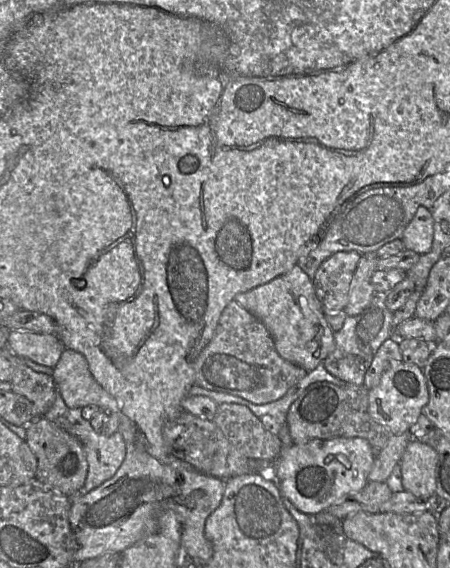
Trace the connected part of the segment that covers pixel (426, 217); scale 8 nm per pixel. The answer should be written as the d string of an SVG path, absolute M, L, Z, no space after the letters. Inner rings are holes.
M420 206L413 219L405 228L401 239L406 249L422 255L431 250L433 236L434 219L431 210L424 206Z

